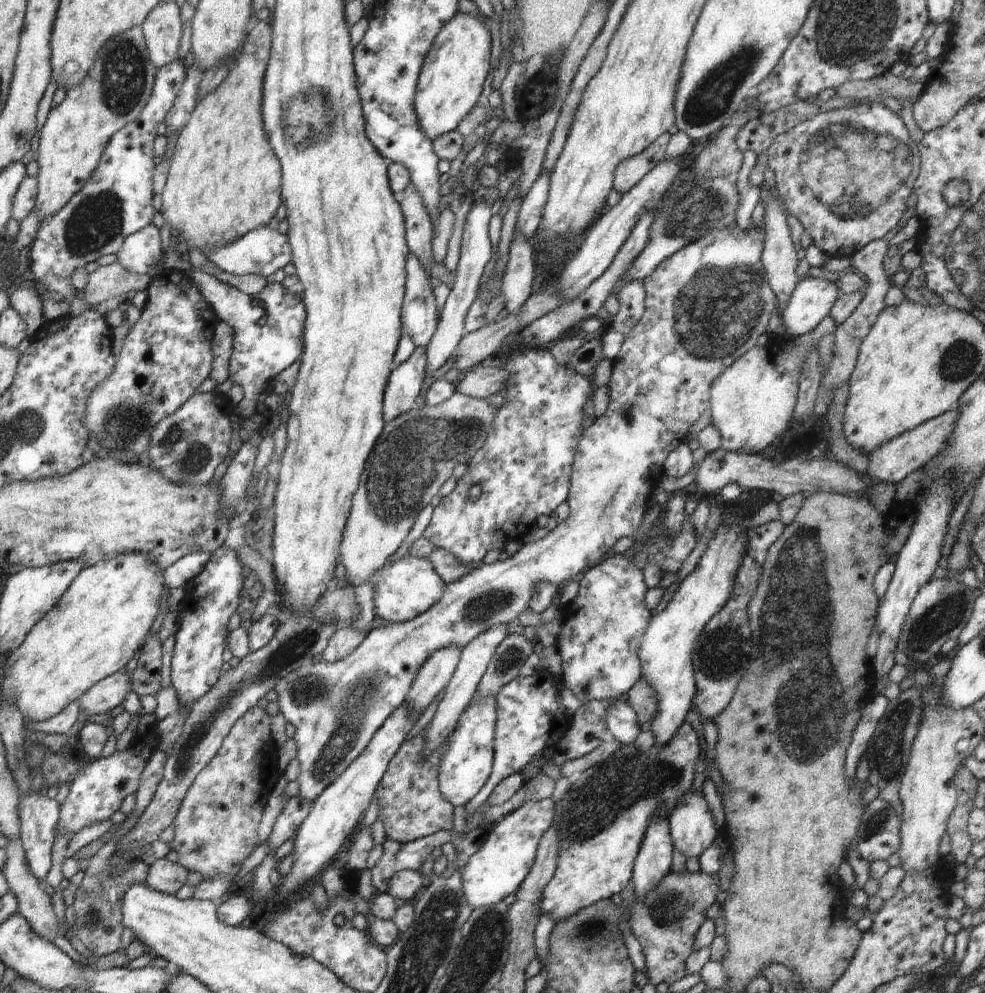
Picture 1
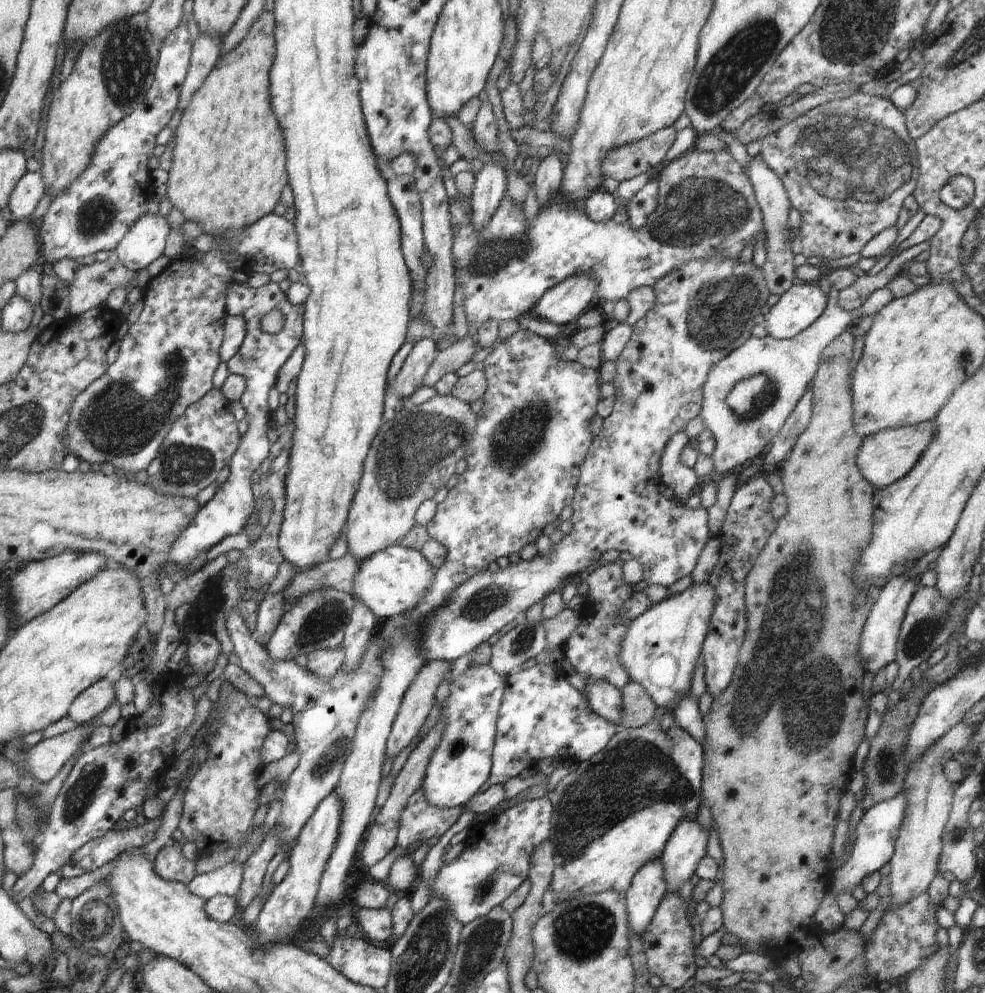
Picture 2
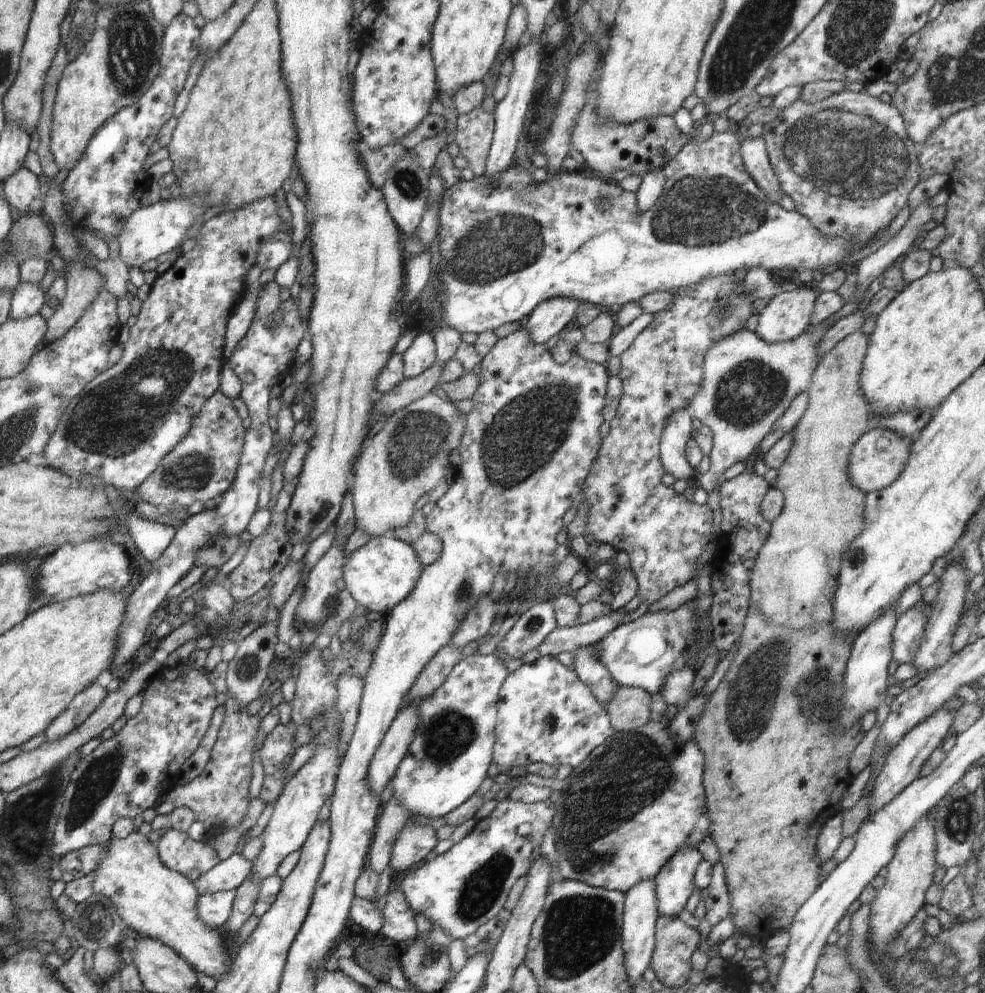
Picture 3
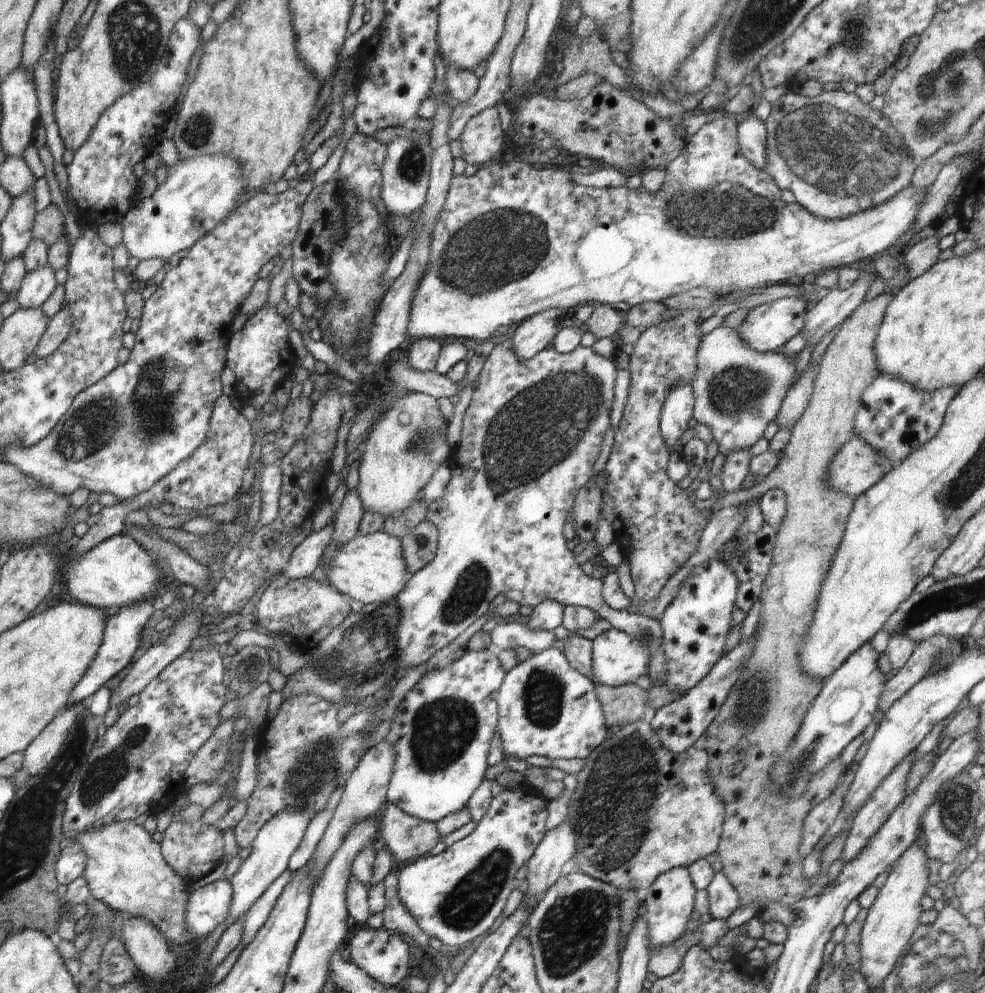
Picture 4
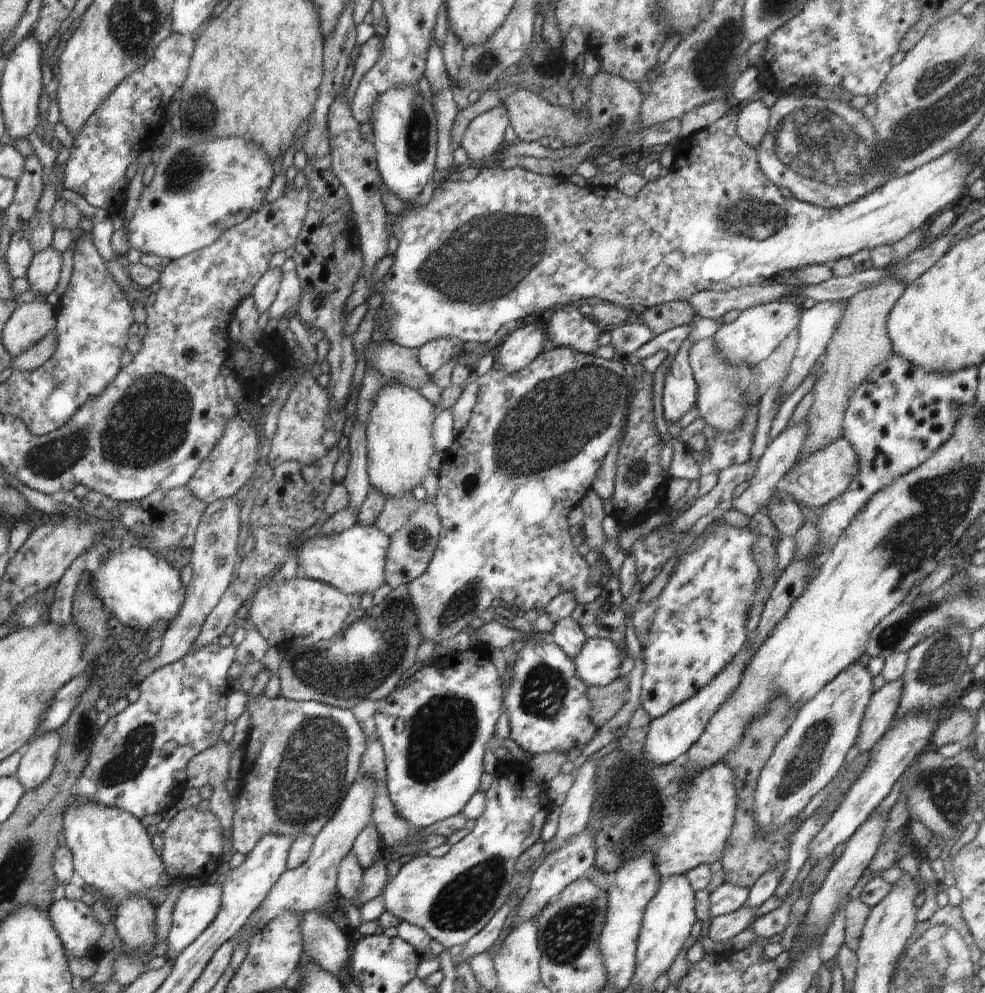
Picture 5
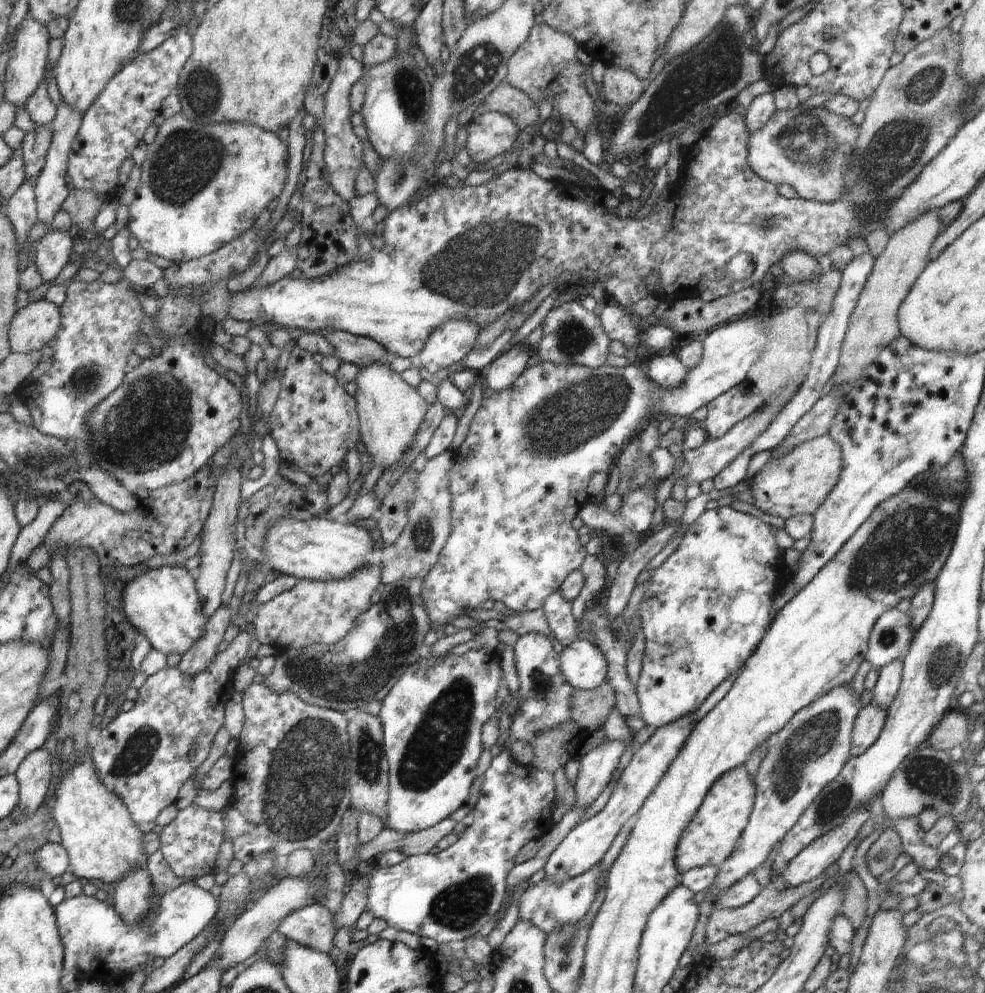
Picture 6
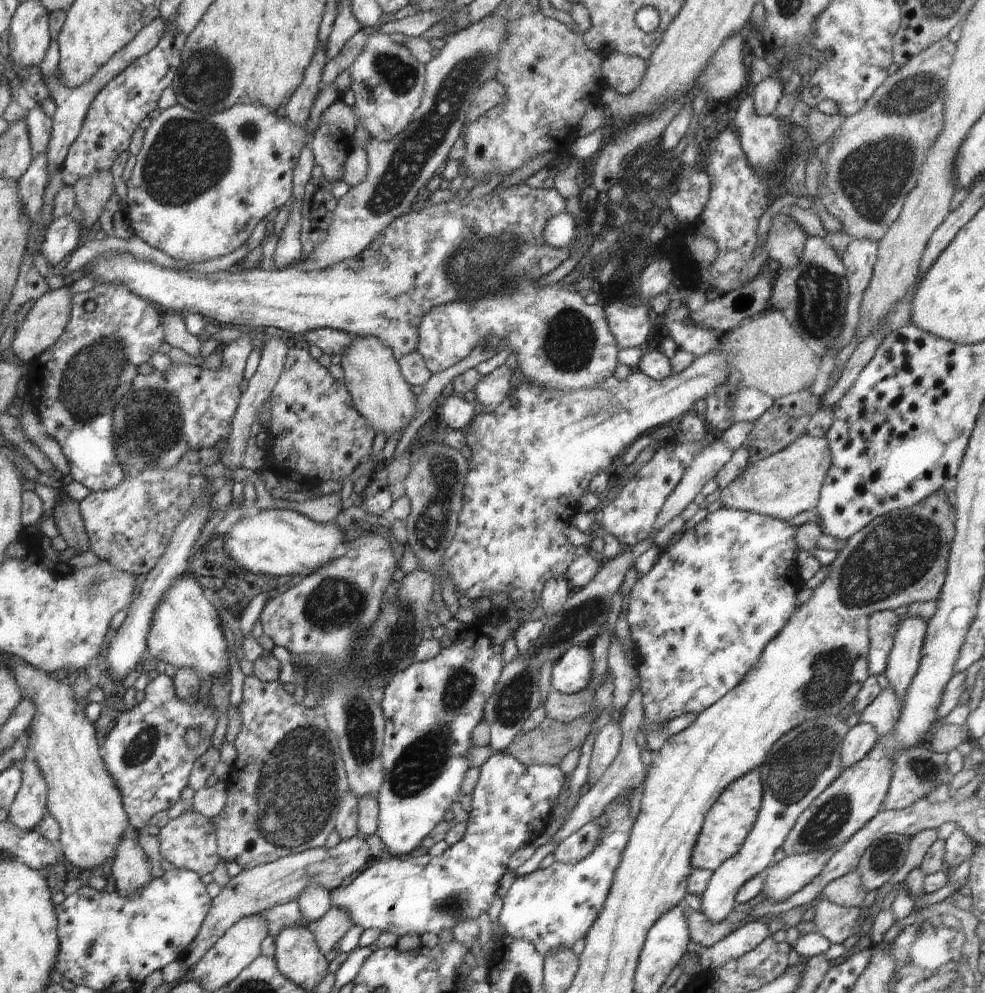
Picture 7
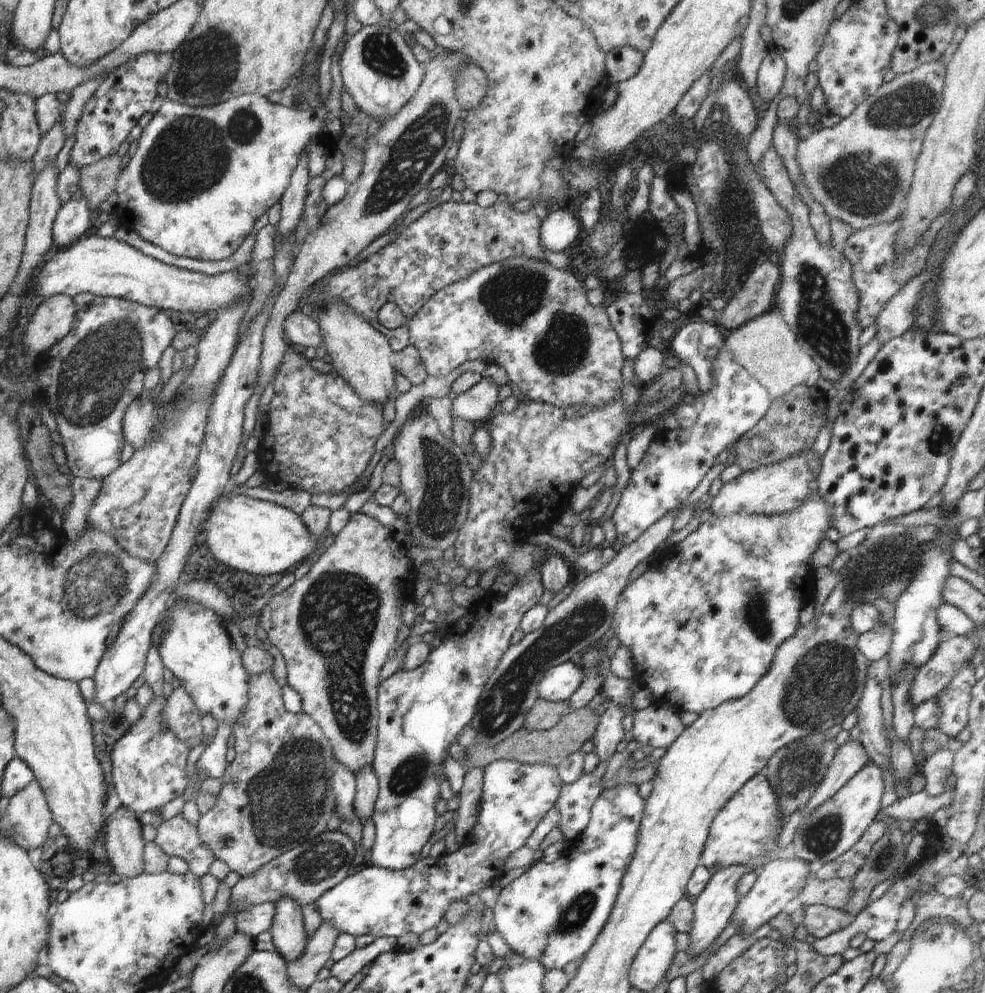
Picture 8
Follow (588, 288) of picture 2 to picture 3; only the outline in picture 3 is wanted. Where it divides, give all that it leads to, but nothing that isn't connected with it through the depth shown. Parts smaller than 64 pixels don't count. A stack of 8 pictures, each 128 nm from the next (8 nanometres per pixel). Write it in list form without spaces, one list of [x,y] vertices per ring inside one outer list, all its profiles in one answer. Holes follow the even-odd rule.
[[[554,298],[542,302],[523,322],[523,329],[536,345],[545,345],[550,338],[566,329],[579,314],[582,304],[568,298]]]

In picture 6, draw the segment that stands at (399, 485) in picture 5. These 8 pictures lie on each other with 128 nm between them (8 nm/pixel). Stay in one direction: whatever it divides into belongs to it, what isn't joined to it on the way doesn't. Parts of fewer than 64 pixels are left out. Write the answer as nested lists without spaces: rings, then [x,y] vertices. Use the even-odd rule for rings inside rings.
[[[379,361],[360,367],[354,397],[360,440],[366,446],[368,456],[374,460],[374,466],[384,466],[384,470],[403,461],[403,455],[411,449],[412,440],[430,406],[416,389],[401,378],[401,374],[389,366],[389,363]]]

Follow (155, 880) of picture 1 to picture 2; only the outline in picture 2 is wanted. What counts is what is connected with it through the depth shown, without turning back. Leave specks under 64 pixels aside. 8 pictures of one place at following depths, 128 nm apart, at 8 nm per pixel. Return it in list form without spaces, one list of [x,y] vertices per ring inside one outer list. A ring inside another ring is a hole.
[[[178,842],[161,848],[153,860],[152,868],[166,882],[188,884],[197,875],[196,860],[187,860],[182,854],[182,846]]]

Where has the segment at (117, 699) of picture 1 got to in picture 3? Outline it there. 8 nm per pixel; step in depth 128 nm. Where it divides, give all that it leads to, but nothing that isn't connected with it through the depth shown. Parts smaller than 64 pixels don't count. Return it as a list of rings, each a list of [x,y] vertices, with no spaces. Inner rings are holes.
[[[90,684],[77,696],[72,698],[72,702],[67,710],[64,710],[43,733],[45,742],[52,743],[71,734],[81,726],[88,716],[91,716],[95,709],[104,701],[107,696],[105,688],[100,684]]]

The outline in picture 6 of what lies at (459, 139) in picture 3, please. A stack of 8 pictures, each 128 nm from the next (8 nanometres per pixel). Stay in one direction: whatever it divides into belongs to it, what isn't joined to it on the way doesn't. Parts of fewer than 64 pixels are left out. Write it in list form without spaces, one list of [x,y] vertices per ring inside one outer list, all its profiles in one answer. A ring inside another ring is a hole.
[[[499,111],[473,117],[467,130],[466,150],[472,161],[479,163],[506,154],[520,133],[513,119]]]

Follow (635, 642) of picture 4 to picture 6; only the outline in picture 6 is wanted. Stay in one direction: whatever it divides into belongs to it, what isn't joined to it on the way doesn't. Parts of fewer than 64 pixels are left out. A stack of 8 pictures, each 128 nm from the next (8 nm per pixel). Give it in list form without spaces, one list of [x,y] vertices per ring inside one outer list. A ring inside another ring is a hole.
[[[577,638],[559,654],[559,670],[574,690],[592,691],[608,679],[602,652],[596,645]]]

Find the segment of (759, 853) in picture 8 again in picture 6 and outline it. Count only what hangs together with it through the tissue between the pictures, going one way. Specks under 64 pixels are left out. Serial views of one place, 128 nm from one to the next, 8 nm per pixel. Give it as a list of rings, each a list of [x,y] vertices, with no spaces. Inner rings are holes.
[[[744,765],[724,774],[724,777],[712,786],[704,798],[704,803],[680,838],[675,864],[681,874],[694,868],[720,868],[736,849],[737,842],[748,825],[755,795],[755,780],[750,777]]]

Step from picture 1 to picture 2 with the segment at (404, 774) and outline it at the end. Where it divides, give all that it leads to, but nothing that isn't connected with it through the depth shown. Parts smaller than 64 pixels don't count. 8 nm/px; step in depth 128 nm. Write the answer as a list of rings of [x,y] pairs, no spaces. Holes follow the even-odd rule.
[[[422,788],[416,790],[408,798],[400,814],[400,822],[397,823],[397,846],[408,848],[420,840],[440,838],[456,824],[462,809],[462,807],[452,807],[440,810],[436,806],[430,806],[424,798]]]

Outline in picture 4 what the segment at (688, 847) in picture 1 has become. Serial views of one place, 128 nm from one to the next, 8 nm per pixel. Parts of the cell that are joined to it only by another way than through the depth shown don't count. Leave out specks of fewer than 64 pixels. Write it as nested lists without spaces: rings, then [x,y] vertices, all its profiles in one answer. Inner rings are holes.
[[[674,868],[664,872],[646,891],[643,892],[645,913],[643,920],[647,927],[647,946],[652,951],[670,947],[674,941],[683,939],[688,933],[695,906],[697,890],[692,883],[687,868]]]

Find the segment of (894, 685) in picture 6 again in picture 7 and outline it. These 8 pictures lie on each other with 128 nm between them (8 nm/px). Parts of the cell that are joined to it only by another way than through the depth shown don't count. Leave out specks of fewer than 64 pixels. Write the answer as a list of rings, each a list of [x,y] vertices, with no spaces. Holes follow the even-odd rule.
[[[888,686],[881,690],[881,694],[862,712],[858,723],[874,726],[879,737],[884,737],[895,730],[900,710],[900,702]]]

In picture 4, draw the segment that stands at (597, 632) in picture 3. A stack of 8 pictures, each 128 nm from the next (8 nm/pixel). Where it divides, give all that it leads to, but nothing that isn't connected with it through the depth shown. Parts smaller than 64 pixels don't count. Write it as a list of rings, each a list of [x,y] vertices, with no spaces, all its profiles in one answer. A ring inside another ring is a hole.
[[[526,620],[521,624],[502,623],[490,632],[492,648],[495,651],[514,649],[522,646],[531,653],[540,653],[552,647],[556,638],[555,632],[529,628]]]

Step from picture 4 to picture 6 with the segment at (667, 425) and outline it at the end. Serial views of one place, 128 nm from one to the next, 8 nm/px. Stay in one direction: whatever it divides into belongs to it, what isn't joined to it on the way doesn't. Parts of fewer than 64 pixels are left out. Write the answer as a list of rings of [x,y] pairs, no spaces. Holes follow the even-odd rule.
[[[674,355],[654,356],[644,362],[642,366],[652,381],[669,389],[679,386],[689,372],[686,366],[680,363],[680,360]]]

